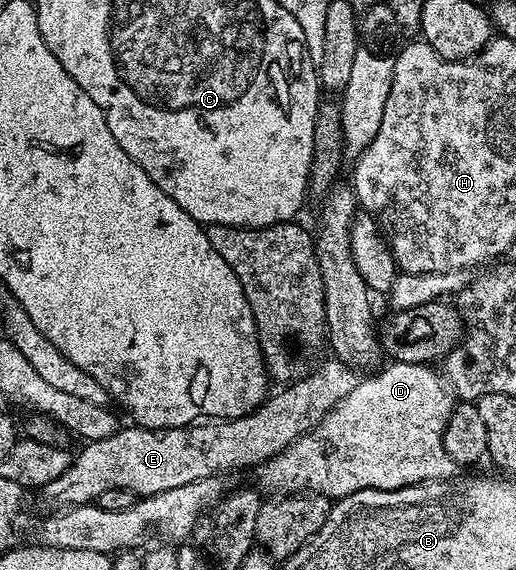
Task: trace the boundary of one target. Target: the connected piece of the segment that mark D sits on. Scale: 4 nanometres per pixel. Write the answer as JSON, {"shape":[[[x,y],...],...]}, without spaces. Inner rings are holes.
{"shape":[[[393,361],[387,365],[366,376],[369,377],[366,381],[365,378],[358,380],[355,391],[340,401],[311,432],[292,441],[270,461],[263,462],[259,466],[260,488],[273,489],[269,491],[277,495],[311,492],[340,499],[364,489],[401,489],[405,485],[442,481],[454,476],[459,467],[443,447],[443,431],[449,422],[455,397],[447,388],[442,374],[438,370],[436,373],[432,364]]]}

